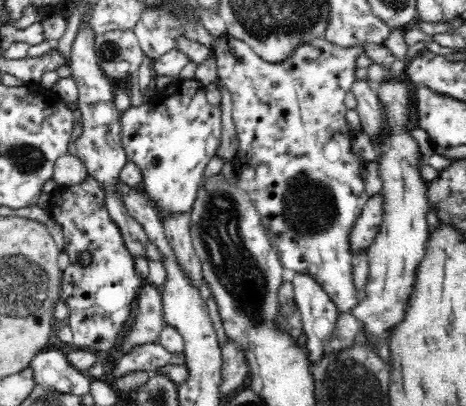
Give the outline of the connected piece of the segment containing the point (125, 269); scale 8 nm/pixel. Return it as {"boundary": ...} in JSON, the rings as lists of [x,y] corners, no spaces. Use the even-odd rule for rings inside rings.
{"boundary":[[[88,177],[78,185],[59,185],[59,187],[55,188],[50,194],[48,210],[62,227],[65,237],[64,250],[70,260],[70,266],[63,272],[61,299],[69,308],[68,325],[73,333],[73,343],[80,349],[94,350],[105,359],[109,359],[109,350],[118,345],[122,329],[124,329],[124,325],[126,325],[126,321],[130,317],[132,303],[134,303],[134,299],[139,294],[138,291],[143,287],[144,282],[136,273],[135,257],[126,247],[120,228],[110,218],[105,204],[104,190],[102,190],[96,179]],[[86,251],[91,255],[90,265],[84,265],[82,262],[82,253]]]}

